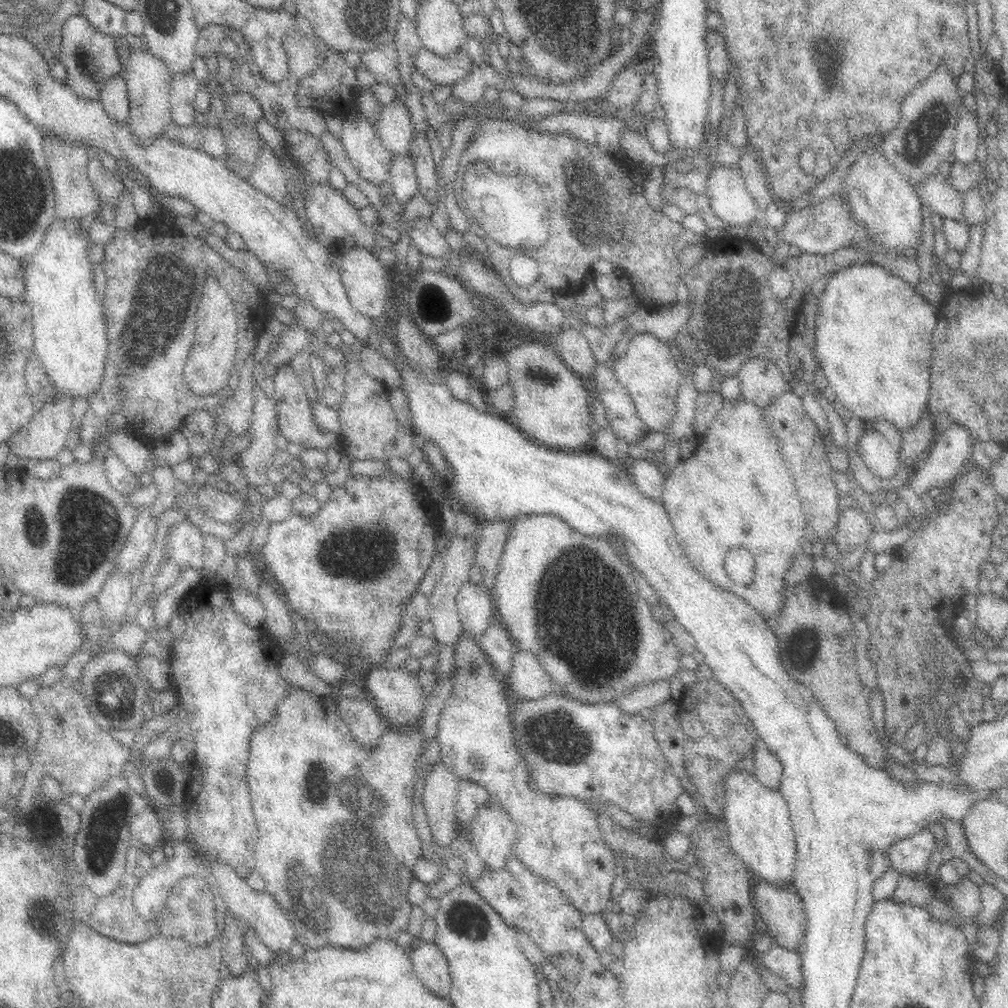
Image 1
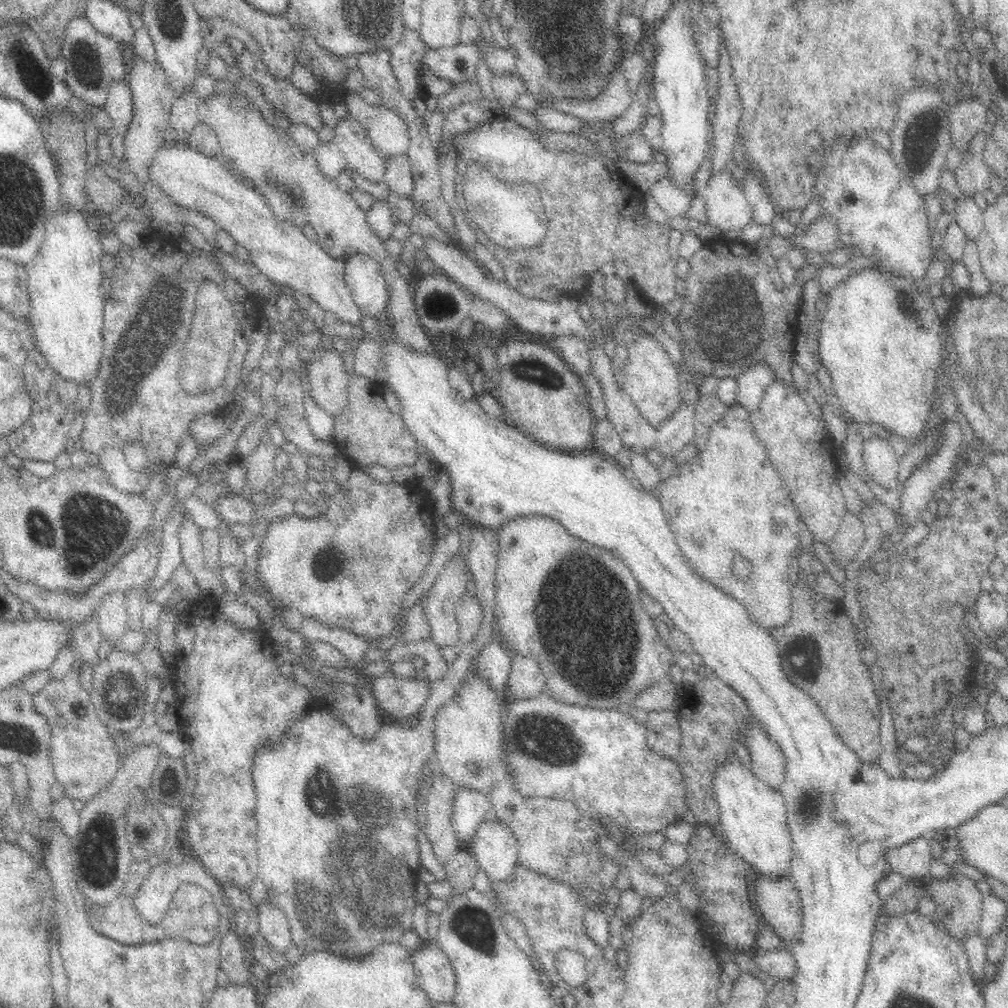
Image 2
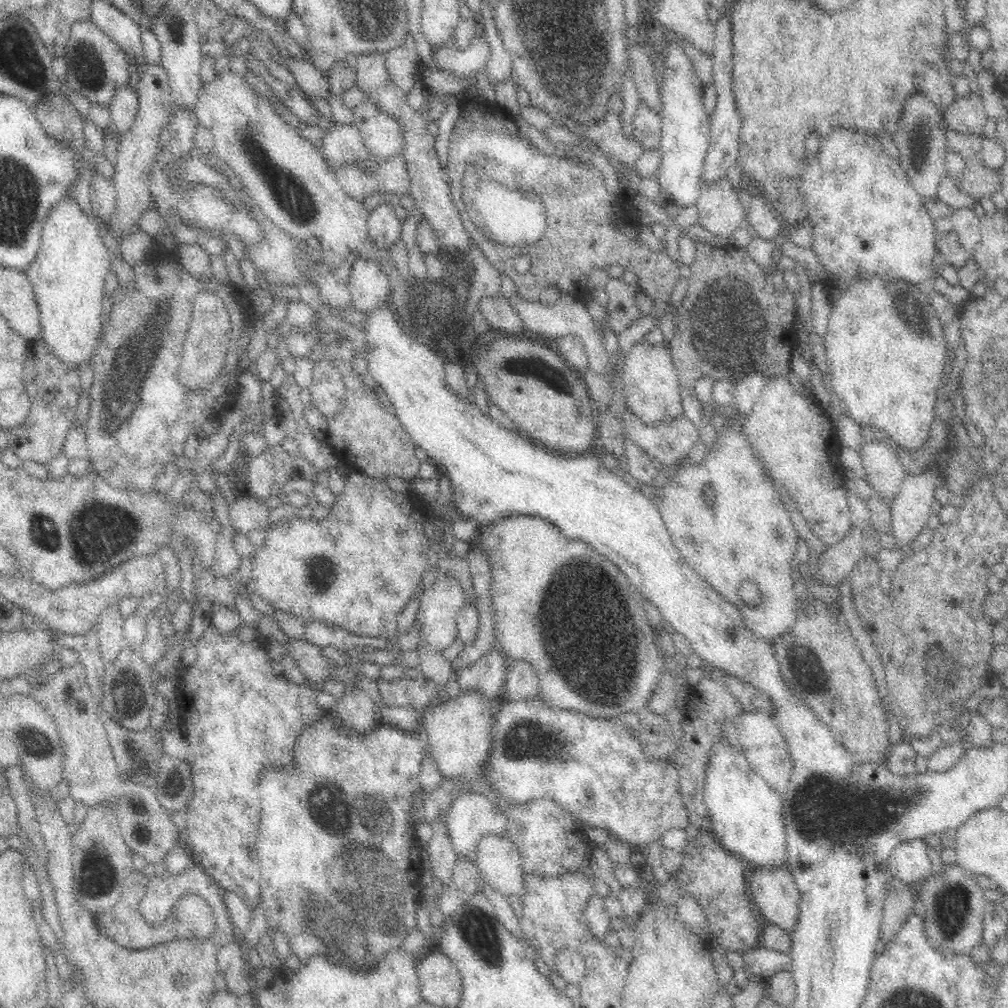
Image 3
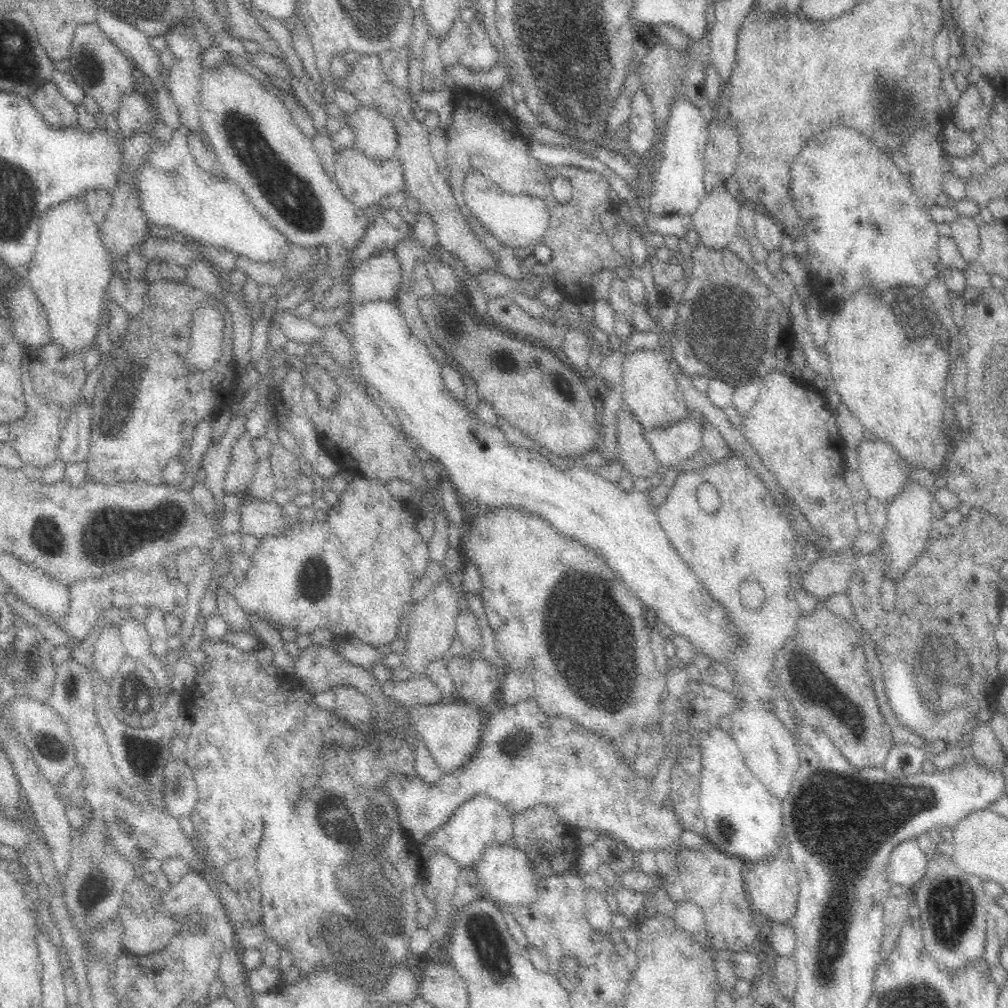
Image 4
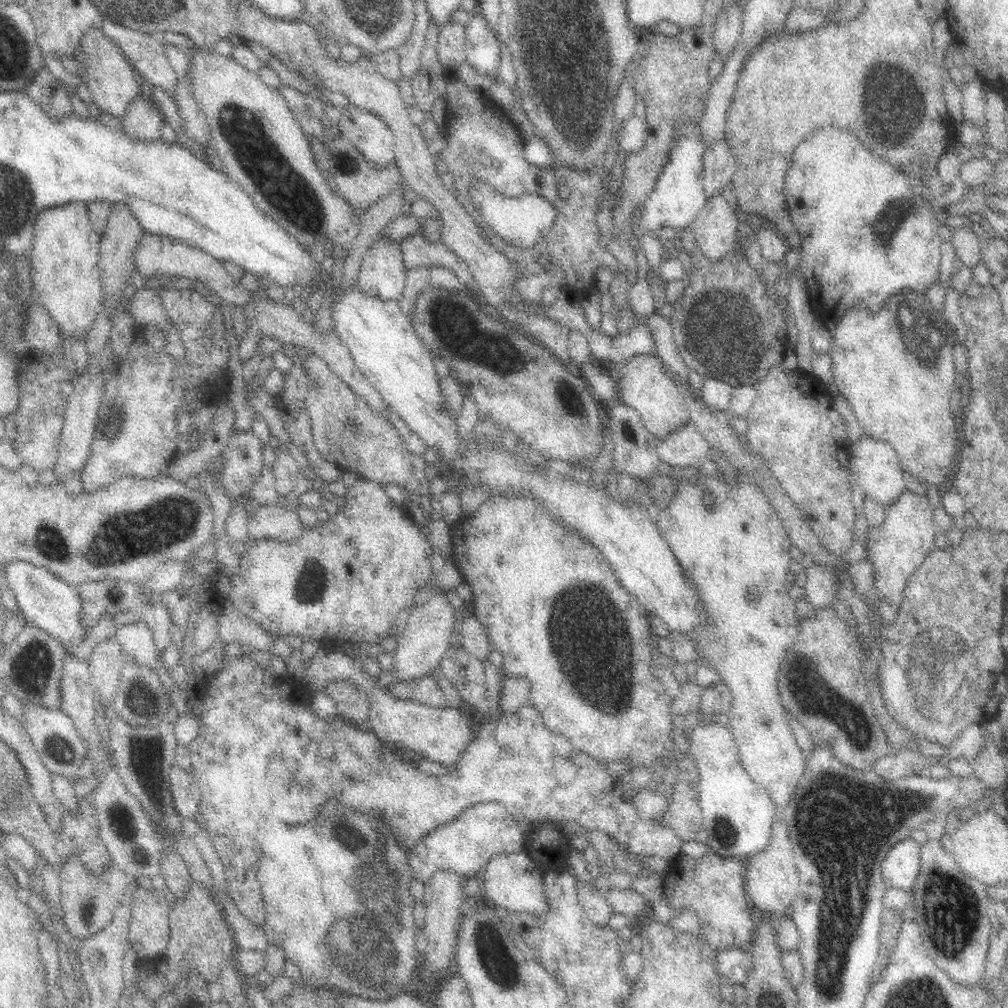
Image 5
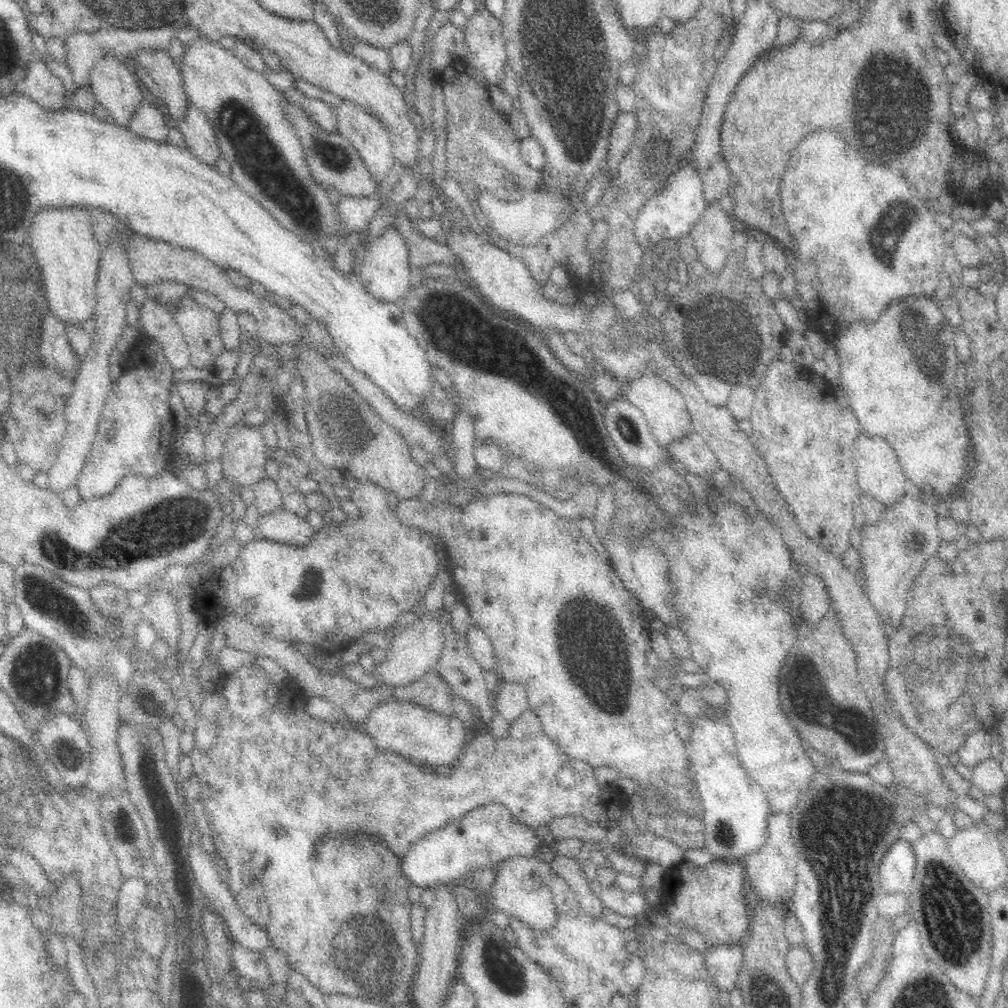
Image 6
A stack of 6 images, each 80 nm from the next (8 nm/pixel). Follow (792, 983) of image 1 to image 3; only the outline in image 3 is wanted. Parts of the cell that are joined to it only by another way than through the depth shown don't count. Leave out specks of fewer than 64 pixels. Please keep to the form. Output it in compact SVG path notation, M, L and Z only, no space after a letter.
M761 944L750 951L742 954L744 962L742 969L748 978L764 979L770 978L776 970L782 968L791 968L789 953L780 953L774 950L768 950Z

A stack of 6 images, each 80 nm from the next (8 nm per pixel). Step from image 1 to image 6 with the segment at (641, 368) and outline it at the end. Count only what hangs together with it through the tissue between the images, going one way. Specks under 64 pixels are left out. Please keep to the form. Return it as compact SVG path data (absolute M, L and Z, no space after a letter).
M646 373L621 389L621 396L637 406L644 415L650 431L663 452L671 452L671 446L694 432L690 411L683 396L660 377Z

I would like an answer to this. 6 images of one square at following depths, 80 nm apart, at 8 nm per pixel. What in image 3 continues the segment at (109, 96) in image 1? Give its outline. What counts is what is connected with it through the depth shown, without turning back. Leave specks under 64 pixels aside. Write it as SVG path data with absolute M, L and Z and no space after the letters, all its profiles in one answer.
M124 87L115 92L115 99L109 108L109 118L114 126L112 133L117 137L126 134L138 116L139 98L133 89Z

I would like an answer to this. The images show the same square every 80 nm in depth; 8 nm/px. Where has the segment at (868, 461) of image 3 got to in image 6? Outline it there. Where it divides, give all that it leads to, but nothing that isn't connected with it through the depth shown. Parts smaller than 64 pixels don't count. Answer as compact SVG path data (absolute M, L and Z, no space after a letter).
M861 433L853 448L853 458L854 464L856 464L856 478L858 478L858 484L860 484L860 490L874 496L884 506L890 506L896 500L900 500L901 496L904 496L904 487L910 487L904 480L902 467L900 467L894 449L882 437L870 437Z

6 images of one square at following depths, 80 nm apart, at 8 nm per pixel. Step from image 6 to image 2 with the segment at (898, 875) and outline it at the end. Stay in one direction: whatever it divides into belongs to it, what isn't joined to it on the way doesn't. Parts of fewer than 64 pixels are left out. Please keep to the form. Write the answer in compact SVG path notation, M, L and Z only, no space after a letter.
M924 837L904 843L886 855L887 863L893 873L899 874L908 882L915 883L924 883L929 879L932 859L930 844Z

